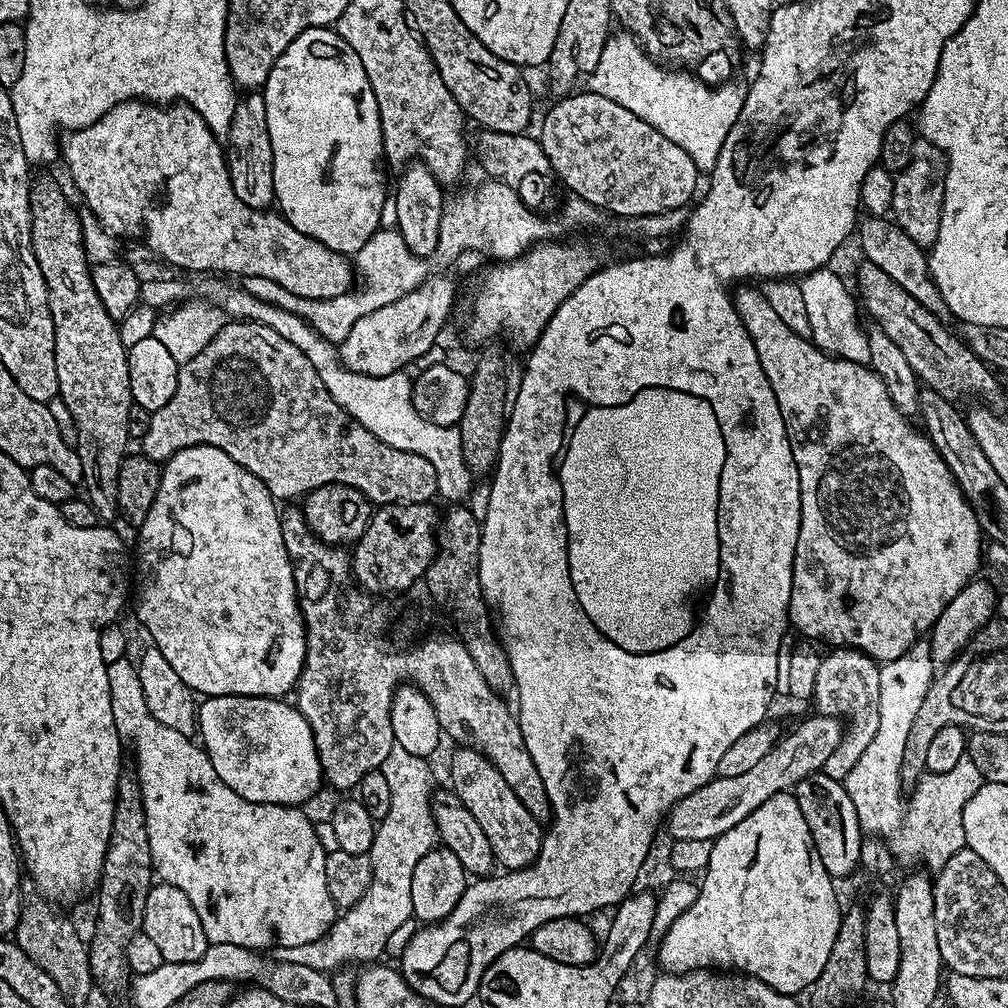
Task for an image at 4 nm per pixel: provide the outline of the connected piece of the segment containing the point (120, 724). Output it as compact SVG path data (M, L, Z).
M155 646L148 649L140 656L140 672L131 664L131 659L125 658L108 666L110 678L110 710L114 710L114 726L118 730L121 741L132 743L132 752L136 755L136 769L134 775L142 790L142 806L146 810L146 834L150 834L150 858L155 875L163 883L170 886L178 886L186 898L190 898L190 906L198 910L198 918L202 918L202 930L206 930L206 938L209 944L230 943L231 945L244 946L257 950L275 950L286 946L306 946L306 942L314 942L322 938L328 932L328 928L337 918L338 909L330 898L330 890L326 890L326 858L328 852L316 833L310 817L304 813L300 806L286 804L256 804L253 800L242 798L218 778L218 770L210 762L210 758L204 753L203 747L195 739L188 735L195 733L198 728L198 696L192 689L178 678L174 666L162 658L162 650Z

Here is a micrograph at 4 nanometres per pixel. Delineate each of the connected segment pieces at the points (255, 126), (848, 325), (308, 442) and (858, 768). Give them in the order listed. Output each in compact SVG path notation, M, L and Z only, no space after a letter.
M249 91L237 99L234 122L230 122L226 144L228 173L234 194L238 194L238 199L246 202L246 206L271 209L276 204L274 150L270 146L270 126L266 126L266 102L259 91Z
M825 266L813 272L807 272L798 280L802 299L806 305L806 315L810 322L810 339L816 347L830 356L849 360L855 364L868 364L870 342L866 328L860 325L861 313L858 311L857 301L850 288L848 293L843 278L838 273L831 272L832 270L831 267Z
M255 322L225 323L219 334L197 356L190 357L186 363L180 365L178 390L174 390L174 398L170 398L170 402L166 402L166 406L162 406L162 410L152 413L149 429L142 441L142 447L144 447L142 452L143 455L149 456L154 461L166 462L178 450L196 445L212 445L228 454L234 462L238 462L238 466L250 470L250 474L254 474L256 478L261 480L273 500L277 502L292 500L295 496L303 498L309 492L313 492L314 489L327 484L354 486L354 490L361 492L367 500L371 500L373 505L376 506L398 503L426 503L431 501L433 499L432 495L437 495L438 492L438 478L434 474L434 466L430 466L430 462L426 462L426 458L422 458L422 454L410 454L406 450L394 450L394 446L386 446L386 442L374 438L374 434L370 434L370 430L366 430L360 423L353 420L348 413L342 410L342 406L338 406L338 402L334 402L334 398L330 397L330 392L326 390L322 378L318 378L318 370L314 370L314 366L310 366L310 358L306 358L306 354L302 354L302 350L298 350L298 346L294 346L286 338L282 338L282 334L270 330L265 324Z
M917 642L908 647L906 654L894 656L880 664L878 678L878 734L866 746L862 758L846 774L844 788L854 802L860 828L869 836L880 836L888 844L901 865L924 859L938 870L958 850L966 846L962 827L962 810L983 784L974 762L959 760L946 774L932 773L921 776L909 793L909 800L902 798L901 786L902 749L906 747L908 727L918 715L918 706L926 698L934 679L934 665L927 643Z

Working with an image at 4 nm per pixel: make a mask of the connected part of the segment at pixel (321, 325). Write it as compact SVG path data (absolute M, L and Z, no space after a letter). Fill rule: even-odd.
M381 227L368 239L366 246L362 246L362 250L355 252L354 268L358 273L359 283L360 280L364 283L364 292L349 290L338 298L307 300L301 296L290 294L282 286L278 286L278 282L274 282L270 278L241 276L238 284L244 291L254 294L254 298L290 310L290 314L298 314L302 319L308 321L313 332L338 346L346 338L350 326L354 326L354 322L358 322L358 318L362 318L362 314L370 314L374 310L382 310L382 306L390 306L390 302L398 302L398 298L410 294L410 290L414 290L425 280L425 261L412 253L409 248L397 247L397 236L395 227ZM394 246L397 247L397 252L392 249Z

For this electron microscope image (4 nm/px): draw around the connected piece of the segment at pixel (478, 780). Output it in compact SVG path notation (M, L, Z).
M463 746L455 749L452 765L448 768L448 776L452 791L462 798L462 806L474 814L478 826L482 826L482 834L490 841L490 850L494 850L497 865L504 870L523 870L532 864L540 853L542 839L541 821L535 820L518 802L518 796L510 786L506 786L506 778L494 770L492 763L475 748Z

